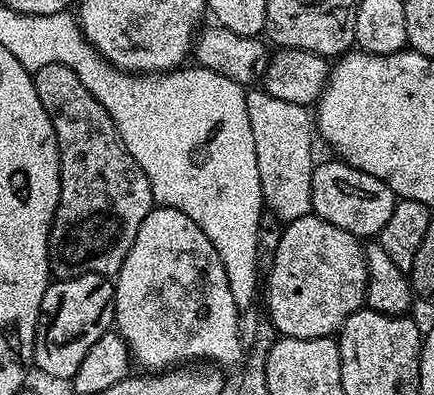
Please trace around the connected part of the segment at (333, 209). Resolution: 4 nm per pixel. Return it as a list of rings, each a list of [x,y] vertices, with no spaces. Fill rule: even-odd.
[[[332,159],[314,164],[311,179],[312,212],[327,223],[335,223],[343,231],[359,239],[373,239],[380,234],[383,223],[391,219],[395,198],[391,187],[367,171],[351,167],[348,161]],[[369,237],[369,238],[365,238]]]

